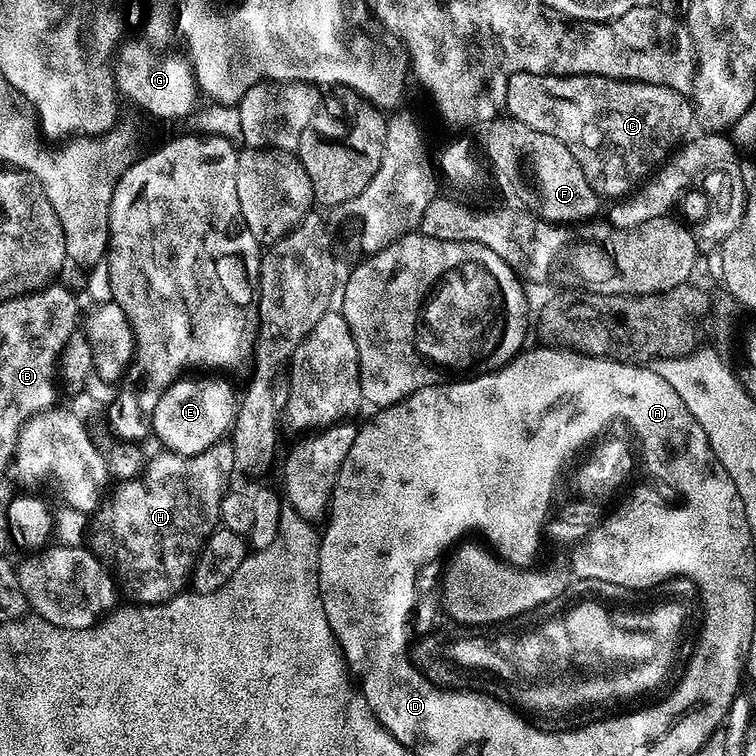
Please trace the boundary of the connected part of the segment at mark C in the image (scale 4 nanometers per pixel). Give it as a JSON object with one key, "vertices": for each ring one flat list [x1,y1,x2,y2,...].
{"vertices":[[519,72,506,82,502,93,502,104,503,107,508,107,507,115,511,119,524,124,534,132,550,134,554,138,558,138,558,142,562,142,562,146,566,146,566,150,570,150,570,154,574,154,578,166,582,166,582,174,586,174,586,182,590,182,592,189,602,198,608,198,608,196,612,196,611,198,626,197,637,185,648,180,689,135,688,127,691,126,692,120,694,124,694,108,685,93,675,92,657,84,643,84,637,80,611,80,605,76,543,76,542,74]]}

